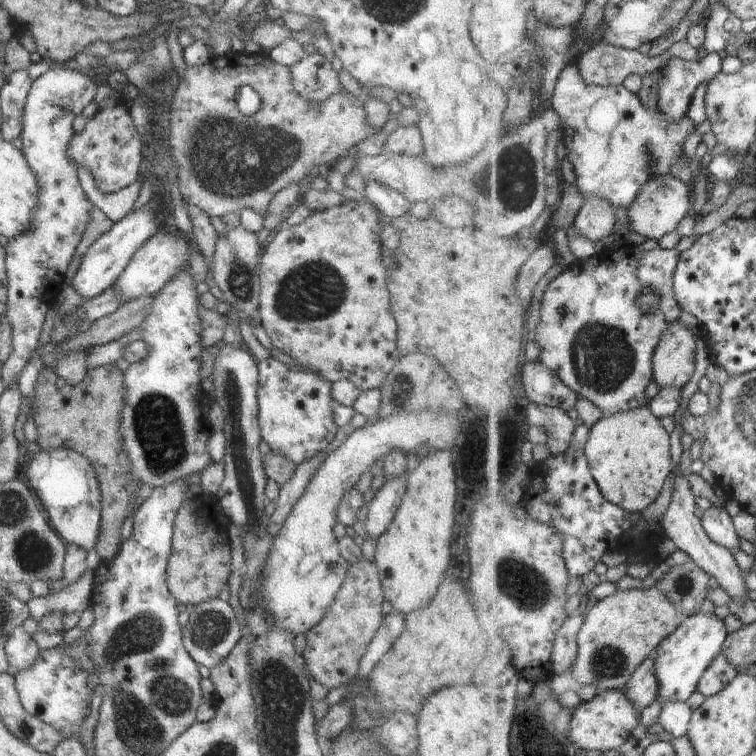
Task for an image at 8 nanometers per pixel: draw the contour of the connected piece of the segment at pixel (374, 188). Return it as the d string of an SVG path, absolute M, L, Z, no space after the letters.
M375 180L365 182L364 195L367 201L389 220L406 214L413 205L389 186Z

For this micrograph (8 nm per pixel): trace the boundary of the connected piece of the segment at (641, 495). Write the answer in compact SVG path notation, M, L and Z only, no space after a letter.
M649 404L605 416L591 429L585 449L593 475L606 498L636 514L656 502L675 469L670 433Z

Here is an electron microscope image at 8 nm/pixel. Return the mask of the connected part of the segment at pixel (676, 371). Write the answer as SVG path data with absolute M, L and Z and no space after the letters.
M679 320L666 330L654 355L655 380L660 388L677 386L683 389L698 368L698 344L694 331Z

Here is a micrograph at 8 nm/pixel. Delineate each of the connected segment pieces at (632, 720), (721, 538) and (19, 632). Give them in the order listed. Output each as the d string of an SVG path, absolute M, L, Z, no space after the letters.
M624 689L602 691L591 701L582 702L571 719L571 739L579 749L606 751L618 750L628 742L633 730L640 724L641 713Z
M712 506L701 517L706 532L716 541L716 544L728 547L730 550L740 548L735 519L728 514L724 506Z
M16 627L6 639L4 650L9 664L22 669L28 668L37 659L41 651L36 646L36 641L24 631L22 627Z

